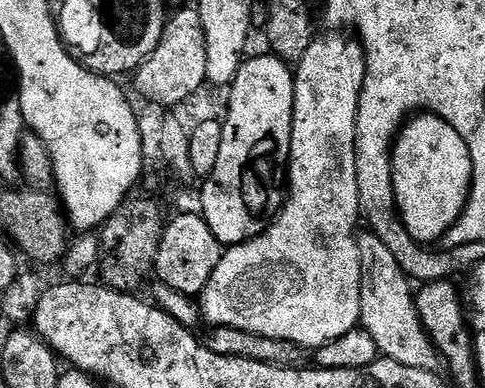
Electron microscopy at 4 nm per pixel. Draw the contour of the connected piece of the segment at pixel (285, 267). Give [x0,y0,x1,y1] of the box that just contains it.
[200,32,366,348]

